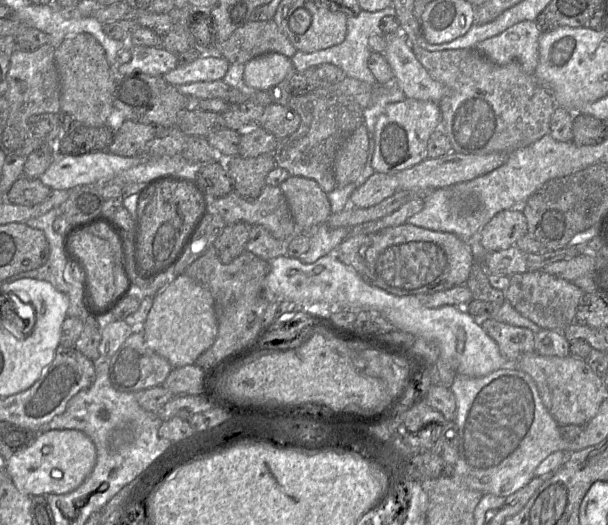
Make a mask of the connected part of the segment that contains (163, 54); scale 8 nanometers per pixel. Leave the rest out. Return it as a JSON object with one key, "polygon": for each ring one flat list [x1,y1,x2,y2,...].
{"polygon":[[129,45,128,48,131,59,117,68,120,74,142,72,151,76,163,76,178,65,177,56,161,46]]}

